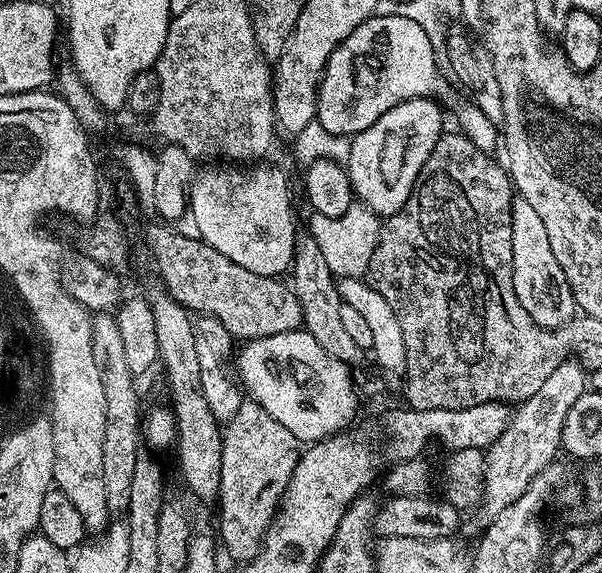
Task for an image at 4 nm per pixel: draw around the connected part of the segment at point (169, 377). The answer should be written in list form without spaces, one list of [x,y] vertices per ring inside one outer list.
[[[151,276],[146,282],[144,301],[152,308],[154,328],[156,330],[156,344],[158,345],[158,362],[166,369],[166,384],[170,388],[169,409],[174,418],[176,431],[176,451],[178,450],[178,470],[182,473],[182,482],[202,502],[213,503],[220,488],[220,456],[222,455],[222,430],[219,420],[212,414],[208,402],[204,398],[201,387],[200,363],[196,356],[195,323],[190,318],[185,306],[181,306],[169,292],[162,279]]]

